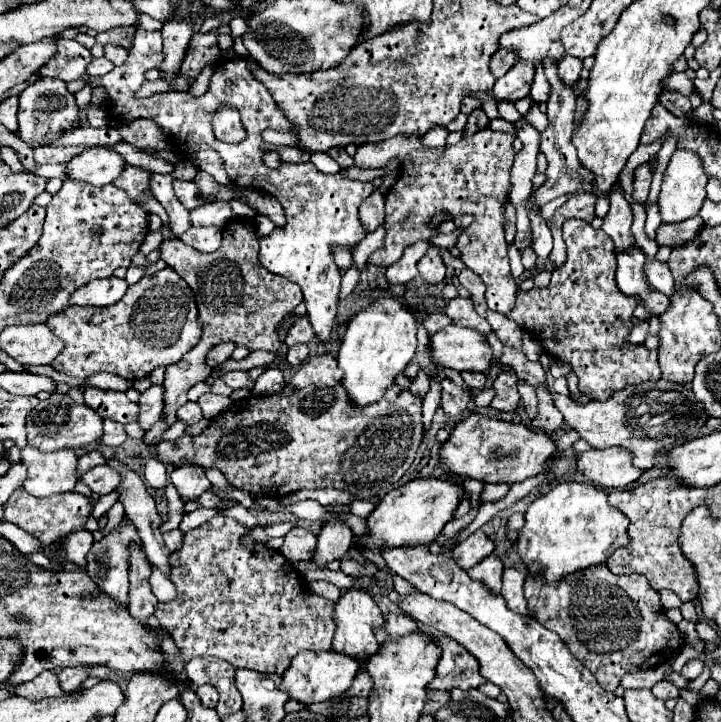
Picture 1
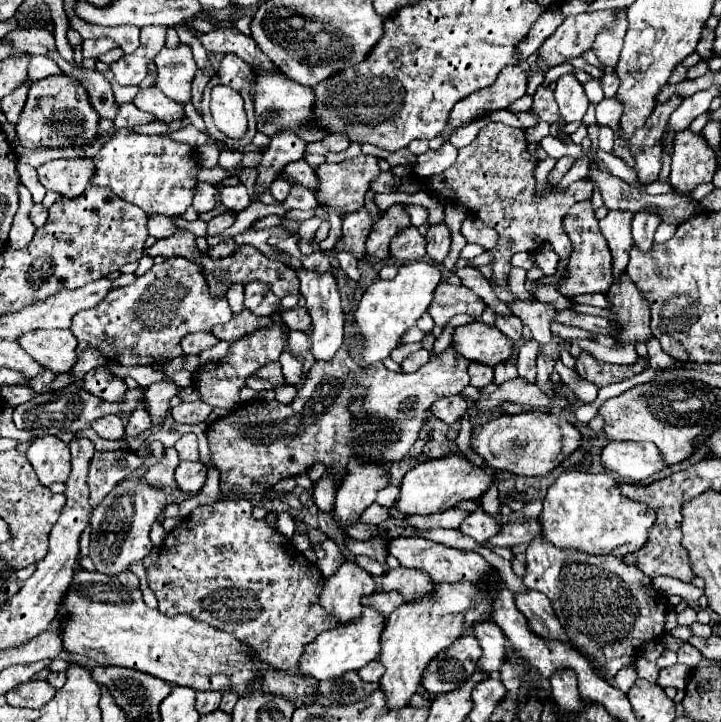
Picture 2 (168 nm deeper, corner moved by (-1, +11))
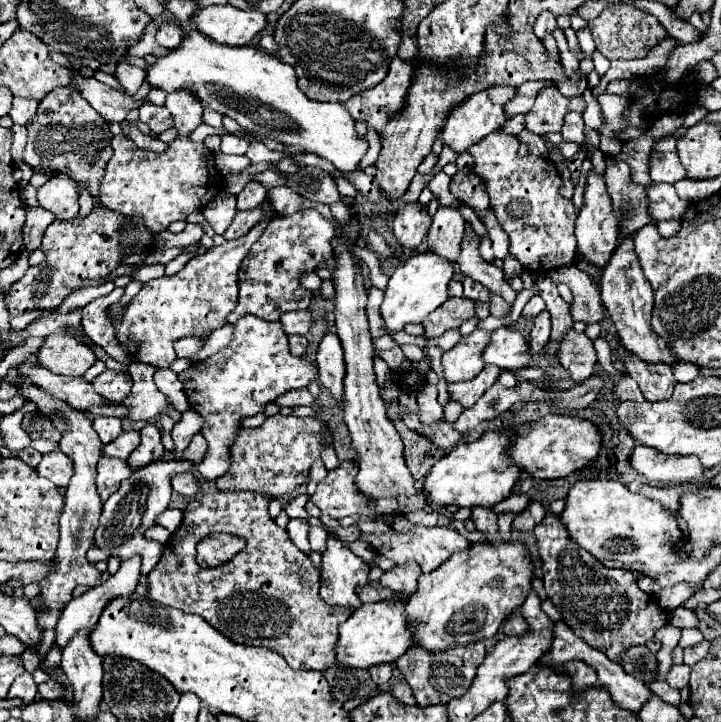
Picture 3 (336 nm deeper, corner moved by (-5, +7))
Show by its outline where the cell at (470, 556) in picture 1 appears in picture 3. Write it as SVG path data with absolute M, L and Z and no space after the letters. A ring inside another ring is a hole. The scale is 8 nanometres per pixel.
M472 507L472 515L470 519L474 521L476 529L486 533L488 537L494 537L498 533L498 525L496 525L496 519L498 515L492 511L492 509L486 509L486 507Z

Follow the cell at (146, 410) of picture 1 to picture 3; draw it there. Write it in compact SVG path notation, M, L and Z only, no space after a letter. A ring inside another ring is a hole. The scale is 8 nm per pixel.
M128 431L128 433L120 433L112 443L104 445L104 455L106 457L118 457L118 459L128 459L128 455L138 447L140 441L140 433L138 431Z

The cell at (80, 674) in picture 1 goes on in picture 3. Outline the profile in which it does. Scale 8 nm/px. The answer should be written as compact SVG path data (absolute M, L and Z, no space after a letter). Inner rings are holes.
M46 681L46 683L40 683L40 685L38 685L38 695L40 695L42 699L60 699L62 689L60 689L60 685L54 683L54 681Z

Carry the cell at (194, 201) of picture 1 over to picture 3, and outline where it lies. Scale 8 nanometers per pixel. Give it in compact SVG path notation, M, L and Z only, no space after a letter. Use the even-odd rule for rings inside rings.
M222 191L218 199L206 205L204 209L204 217L212 225L216 235L222 235L228 229L234 215L236 215L236 197L230 195L228 191Z

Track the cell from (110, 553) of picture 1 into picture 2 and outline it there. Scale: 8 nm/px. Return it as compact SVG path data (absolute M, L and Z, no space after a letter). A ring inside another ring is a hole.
M130 475L122 483L118 483L106 501L98 505L92 513L92 539L90 539L90 553L94 567L98 573L116 577L130 569L132 563L140 561L144 555L150 553L152 541L148 537L152 523L156 521L158 513L166 505L166 495L162 489L154 489L142 483L142 477Z

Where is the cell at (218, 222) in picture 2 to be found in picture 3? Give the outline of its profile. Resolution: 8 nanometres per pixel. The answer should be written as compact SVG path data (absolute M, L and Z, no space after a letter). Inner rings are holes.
M256 207L256 209L250 209L250 211L238 211L236 217L234 217L234 221L232 221L232 225L224 233L224 239L230 241L230 239L244 237L262 219L264 219L264 209L262 207Z

